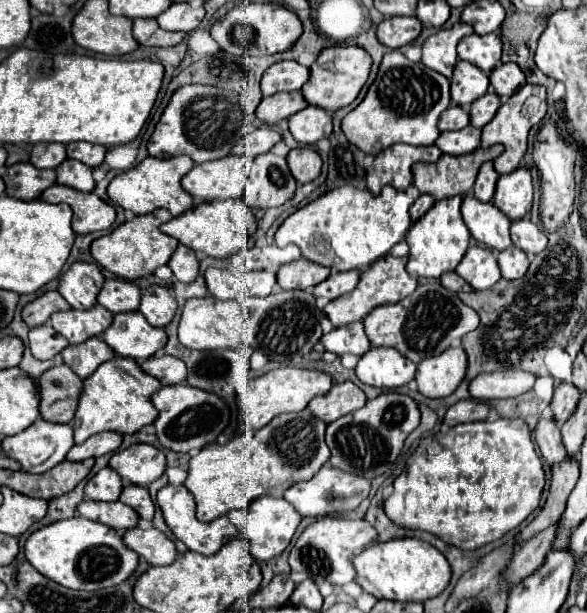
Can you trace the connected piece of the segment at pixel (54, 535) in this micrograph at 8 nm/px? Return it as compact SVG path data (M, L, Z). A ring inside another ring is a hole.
M82 516L58 520L32 532L26 540L24 552L28 562L40 570L42 576L60 582L60 586L88 592L122 584L138 566L138 554L124 546L122 532L116 534L116 530Z

